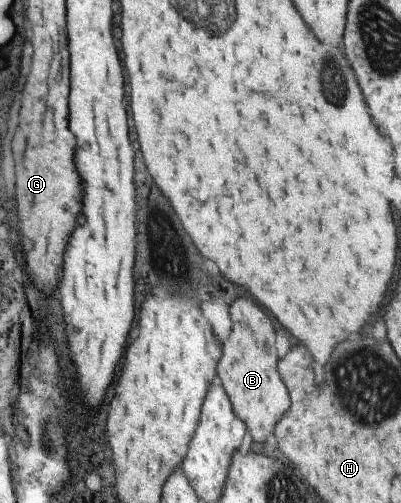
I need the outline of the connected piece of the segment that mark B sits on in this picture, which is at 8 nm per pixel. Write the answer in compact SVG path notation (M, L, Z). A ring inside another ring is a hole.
M246 295L238 297L230 305L230 319L232 327L228 339L221 345L220 359L215 367L216 375L228 396L236 419L244 422L252 441L262 443L266 435L272 433L278 417L288 409L288 393L277 370L274 327L264 309L260 309L260 305L254 305L254 301Z

